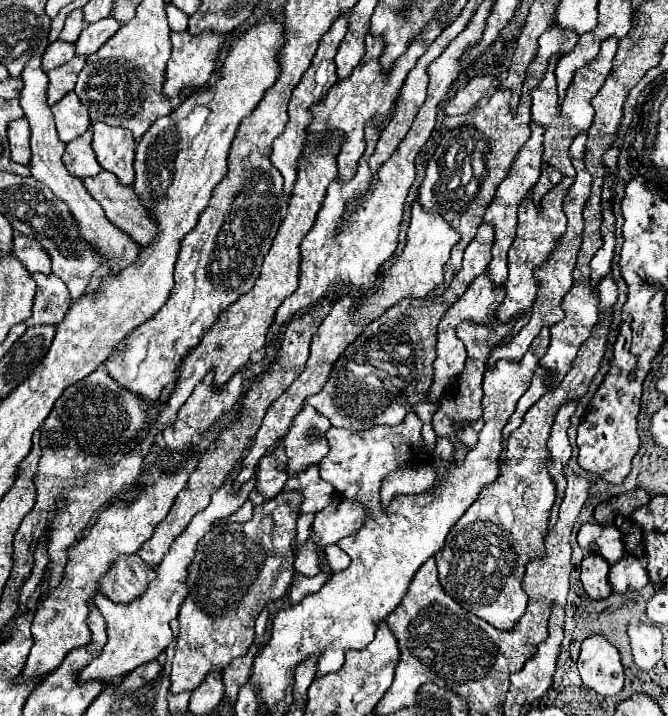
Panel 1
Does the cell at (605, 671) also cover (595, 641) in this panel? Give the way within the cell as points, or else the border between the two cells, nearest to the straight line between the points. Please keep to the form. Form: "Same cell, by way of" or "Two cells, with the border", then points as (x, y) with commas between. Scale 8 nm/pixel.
Same cell, by way of (600, 656)

